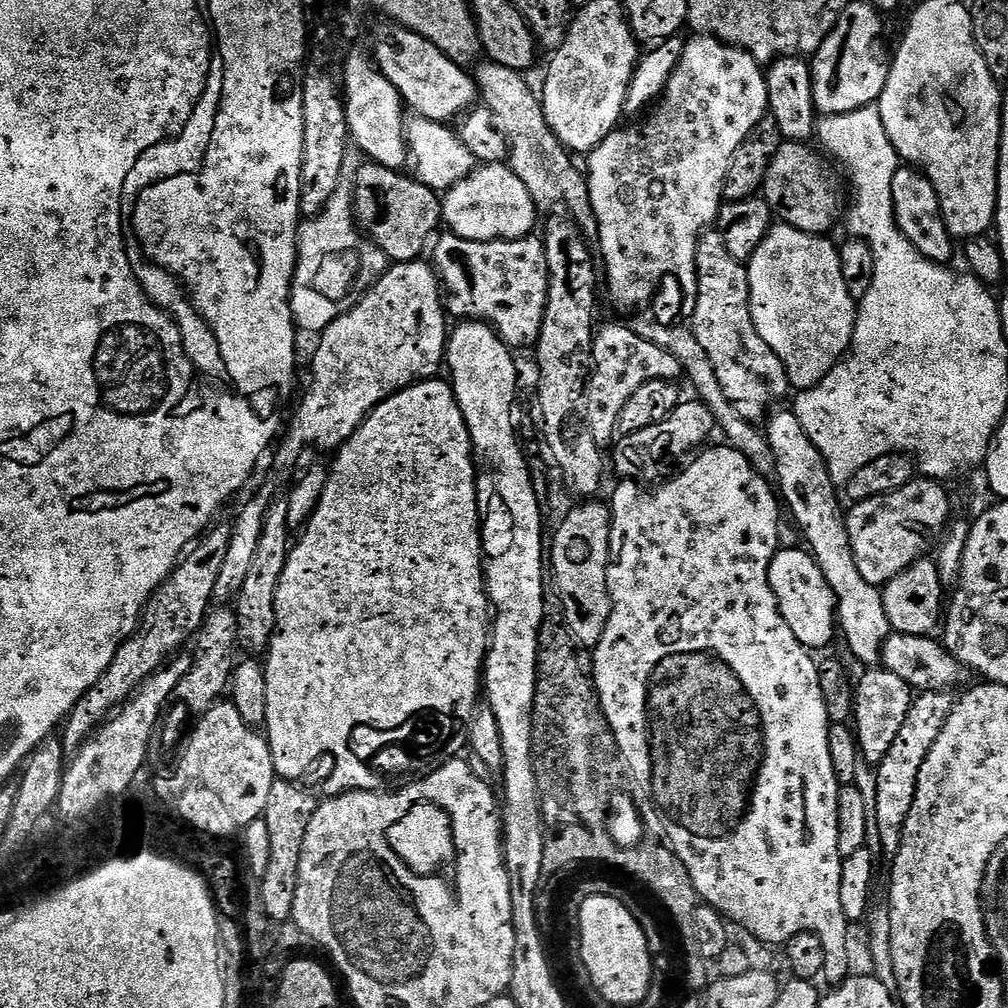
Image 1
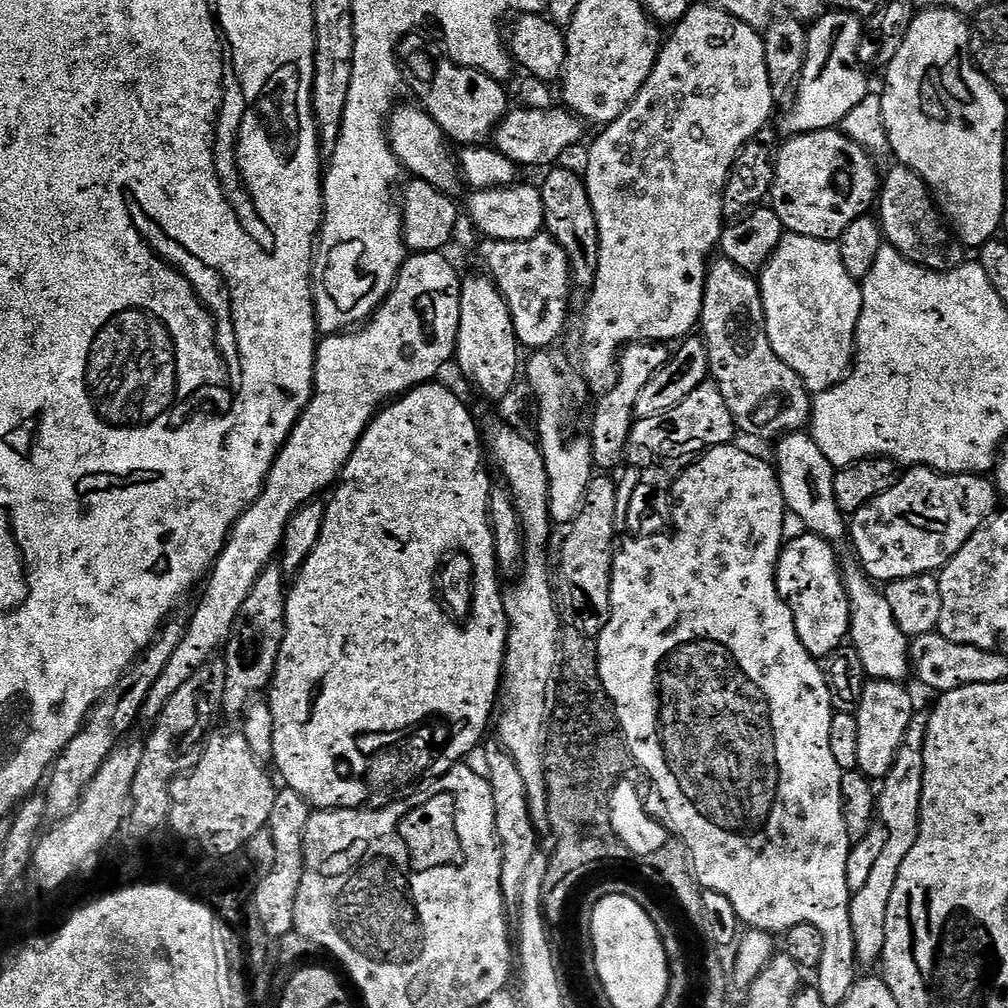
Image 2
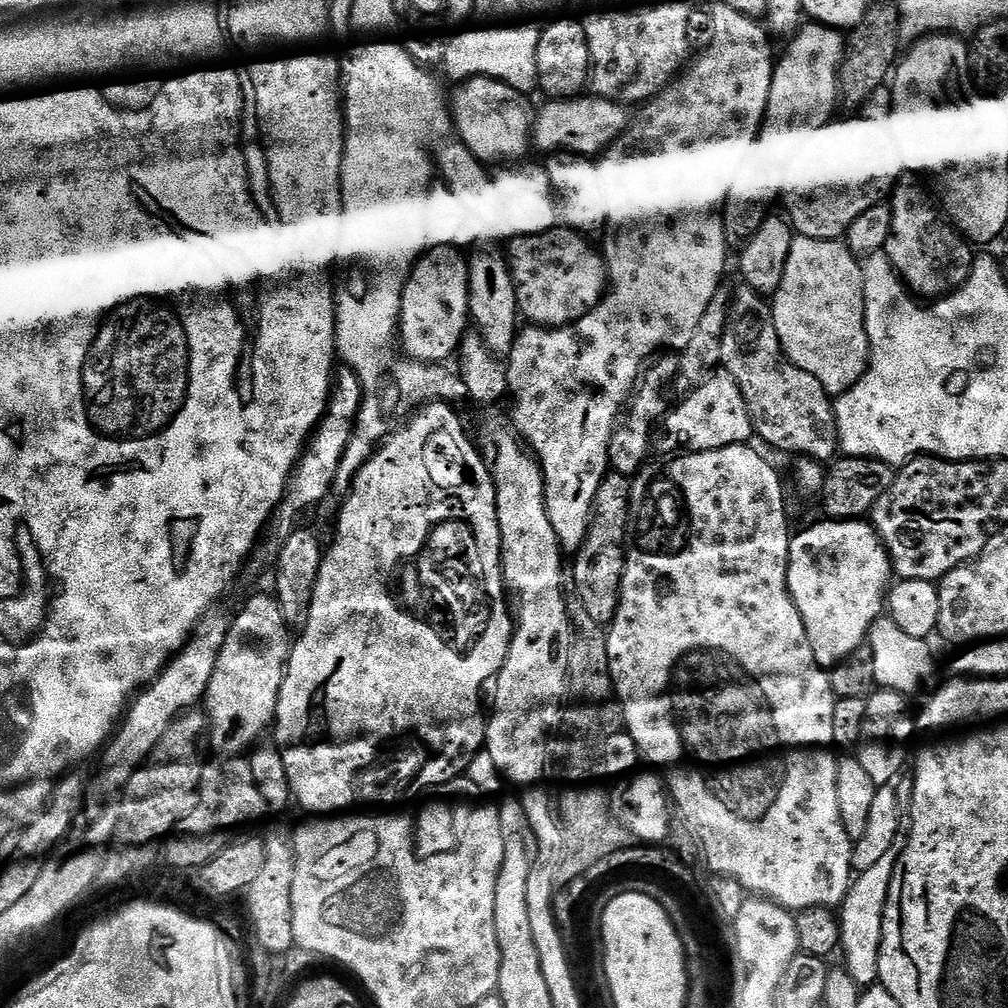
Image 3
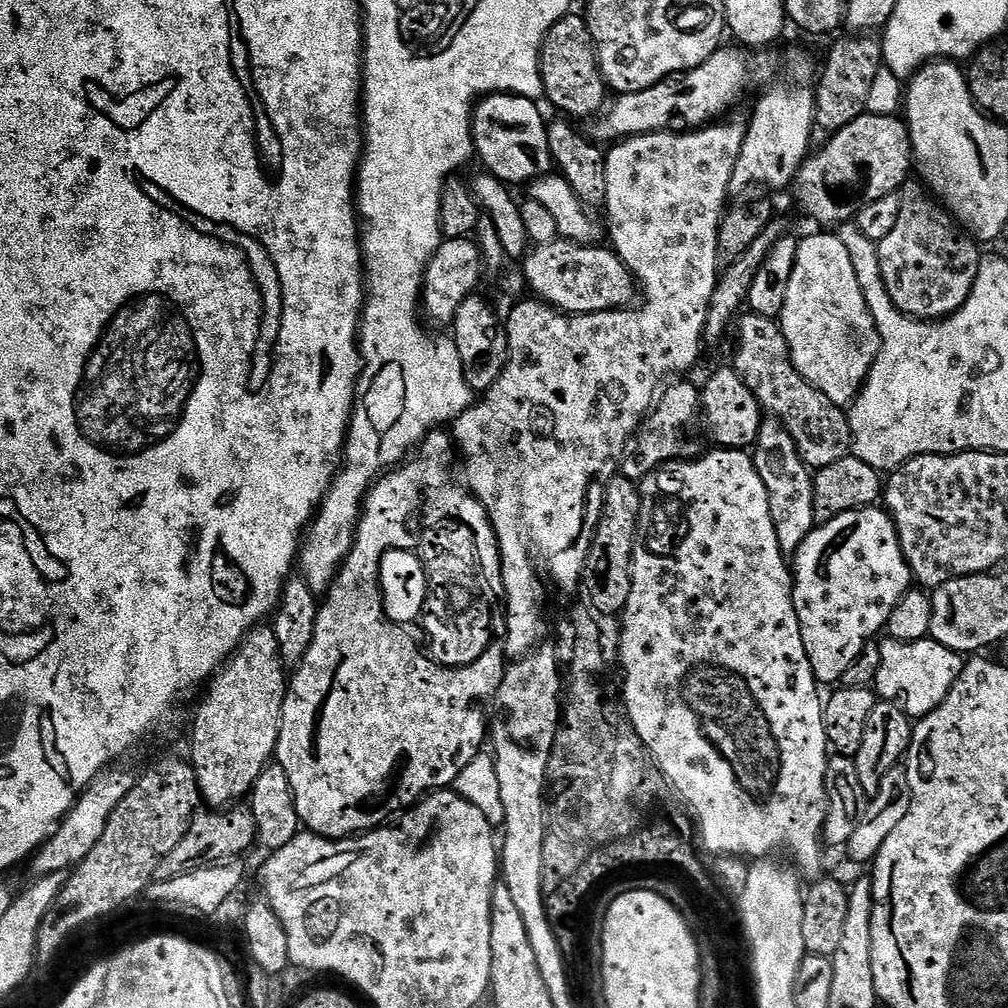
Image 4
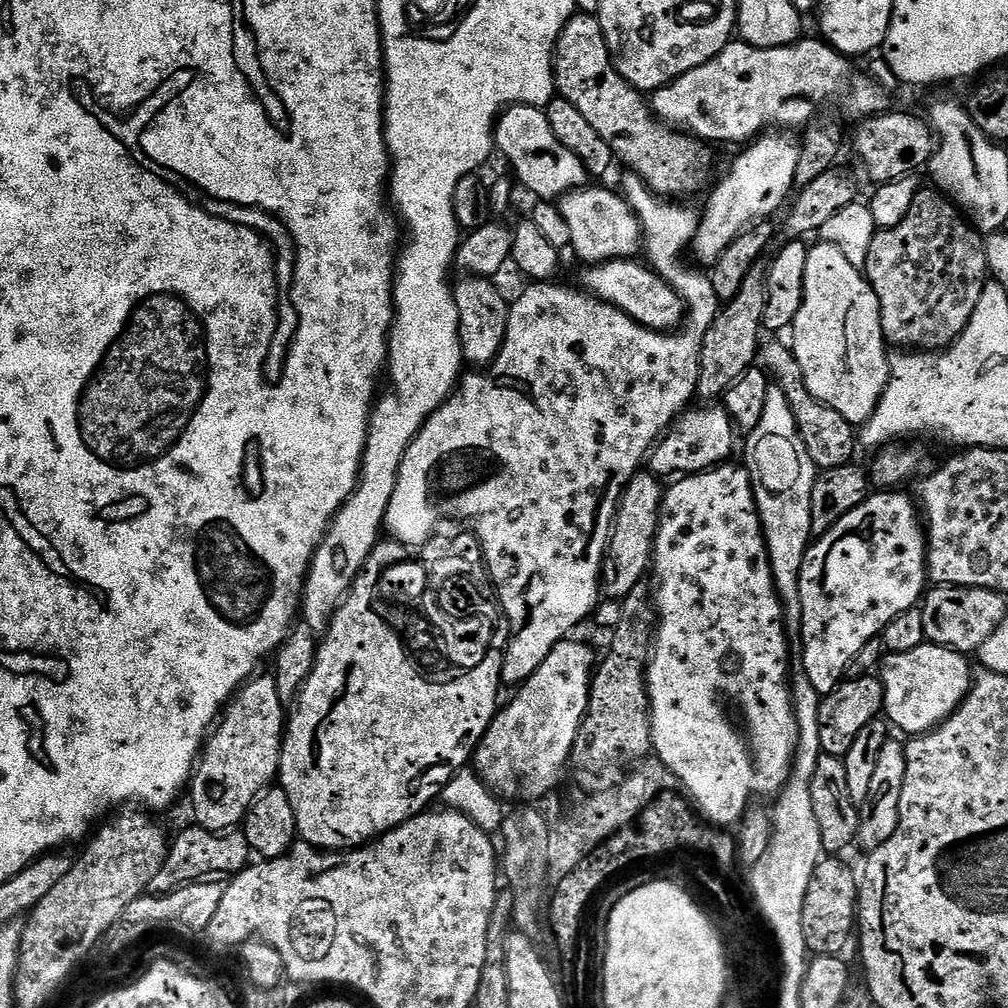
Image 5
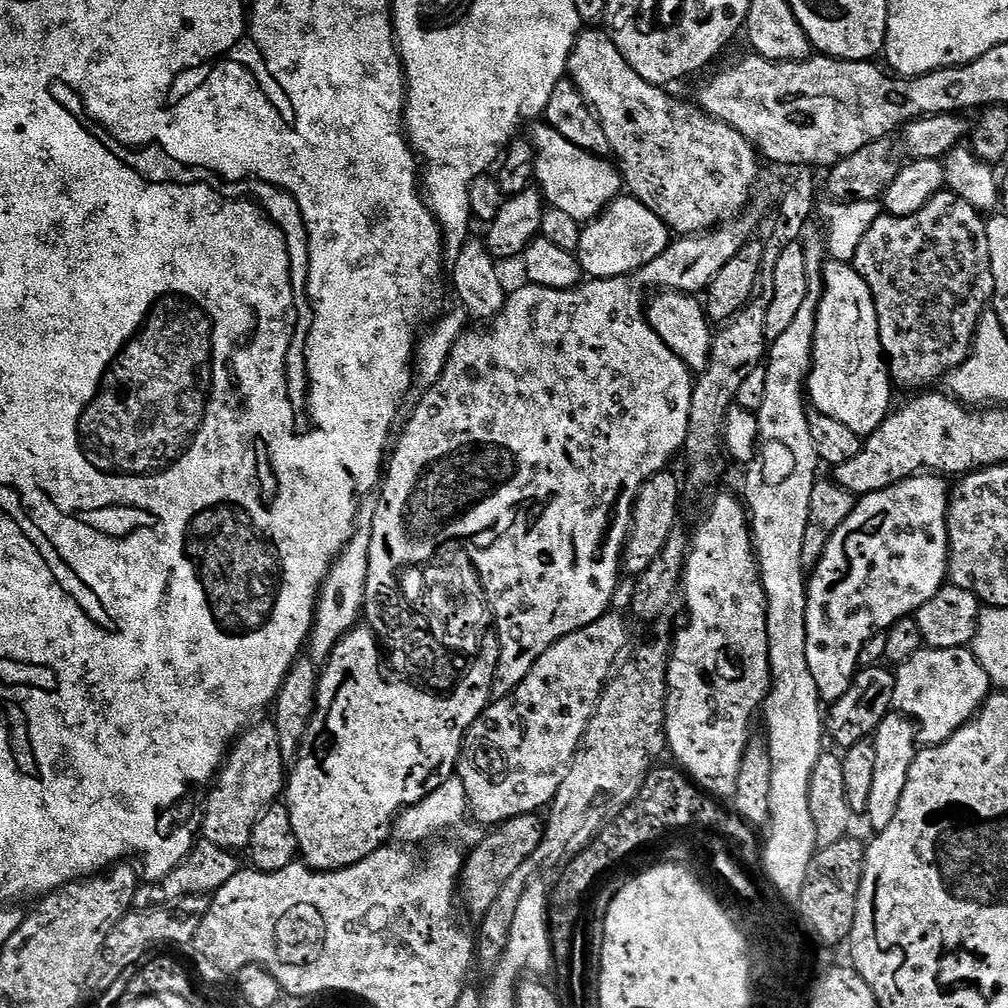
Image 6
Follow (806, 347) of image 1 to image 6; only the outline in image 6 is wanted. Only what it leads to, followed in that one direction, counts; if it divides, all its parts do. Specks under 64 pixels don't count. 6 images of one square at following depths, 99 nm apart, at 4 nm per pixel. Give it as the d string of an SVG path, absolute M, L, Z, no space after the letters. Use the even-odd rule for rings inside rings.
M829 259L825 263L824 293L816 311L816 329L814 330L814 350L812 351L812 371L808 374L806 396L811 407L826 414L854 430L862 438L867 438L888 417L892 404L894 381L884 358L884 347L878 334L878 314L870 286L857 274L851 263Z

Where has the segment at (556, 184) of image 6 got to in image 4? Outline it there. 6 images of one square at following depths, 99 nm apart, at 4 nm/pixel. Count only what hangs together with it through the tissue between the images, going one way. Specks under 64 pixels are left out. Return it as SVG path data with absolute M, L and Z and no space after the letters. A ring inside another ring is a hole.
M498 92L483 97L477 103L472 118L472 142L475 155L487 171L509 186L539 180L553 171L554 165L548 141L548 124L540 113L541 105L525 96Z

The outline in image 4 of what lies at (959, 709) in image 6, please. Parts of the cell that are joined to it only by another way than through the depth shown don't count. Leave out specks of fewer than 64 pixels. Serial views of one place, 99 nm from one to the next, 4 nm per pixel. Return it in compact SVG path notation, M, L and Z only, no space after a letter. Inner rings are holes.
M891 638L885 641L880 644L882 662L874 685L877 697L890 704L899 704L909 718L930 714L944 701L946 694L950 694L954 682L958 682L966 663L965 657L931 638L909 644Z

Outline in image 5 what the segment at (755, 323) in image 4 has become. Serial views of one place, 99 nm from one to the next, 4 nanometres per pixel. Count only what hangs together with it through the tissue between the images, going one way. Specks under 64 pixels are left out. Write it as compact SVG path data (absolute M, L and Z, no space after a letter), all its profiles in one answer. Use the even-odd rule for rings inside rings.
M765 343L759 349L758 360L769 377L778 385L786 394L790 402L790 410L794 410L794 418L798 430L802 434L802 442L806 442L806 450L810 454L812 461L816 463L817 469L833 468L843 464L853 463L856 448L858 449L858 432L838 410L818 402L810 390L806 390L804 385L804 375L796 361L796 355L787 343L768 344Z

